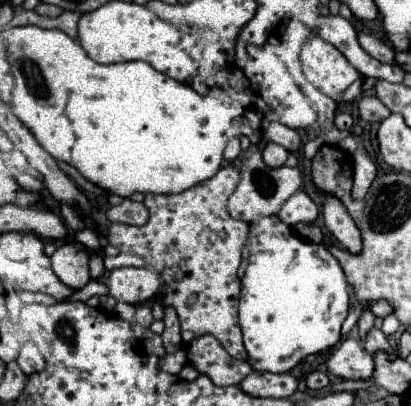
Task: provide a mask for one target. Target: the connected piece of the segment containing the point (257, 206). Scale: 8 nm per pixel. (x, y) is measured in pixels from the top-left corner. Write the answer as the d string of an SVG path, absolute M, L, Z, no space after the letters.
M248 150L238 156L240 160L240 184L228 200L228 214L236 220L246 224L258 222L262 216L274 216L280 212L282 204L302 186L302 174L298 168L282 166L282 168L268 168L262 162L260 150Z

